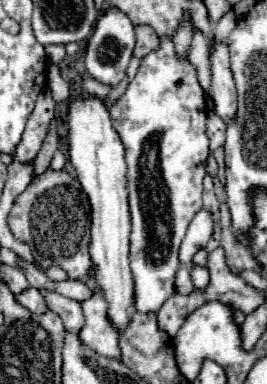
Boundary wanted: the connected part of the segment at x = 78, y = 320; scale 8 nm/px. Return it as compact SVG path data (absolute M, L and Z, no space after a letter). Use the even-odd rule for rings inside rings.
M40 290L44 300L46 300L46 306L60 314L66 330L72 330L72 332L78 332L84 324L84 316L82 316L82 310L80 310L80 304L76 300L70 300L54 290Z

